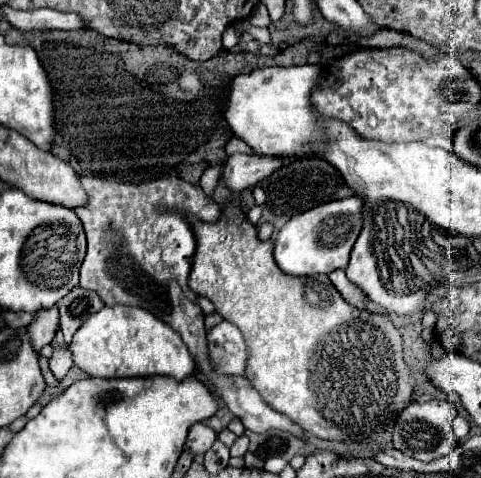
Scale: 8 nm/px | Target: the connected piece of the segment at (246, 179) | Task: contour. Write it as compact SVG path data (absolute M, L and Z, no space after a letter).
M231 155L223 165L223 179L231 191L243 191L259 185L271 171L283 167L283 163L291 163L295 157L273 157L273 155Z

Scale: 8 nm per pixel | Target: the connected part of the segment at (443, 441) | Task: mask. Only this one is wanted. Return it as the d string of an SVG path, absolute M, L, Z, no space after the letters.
M431 399L427 403L409 403L397 417L393 425L393 447L403 451L405 455L411 455L419 461L435 461L443 455L449 455L457 447L457 437L453 435L451 421L457 417L457 409L447 399Z

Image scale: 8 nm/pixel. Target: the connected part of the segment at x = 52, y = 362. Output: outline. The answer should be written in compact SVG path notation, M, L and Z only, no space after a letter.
M55 351L53 357L49 359L49 367L57 379L63 379L67 375L67 371L71 369L71 365L73 365L73 361L71 361L69 351Z

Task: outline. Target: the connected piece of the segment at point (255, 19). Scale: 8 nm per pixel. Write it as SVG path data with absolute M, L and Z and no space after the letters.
M259 3L255 9L253 9L253 13L249 15L249 19L247 19L253 27L269 27L271 25L271 21L269 21L269 13L267 13L267 7L263 5L263 3Z

